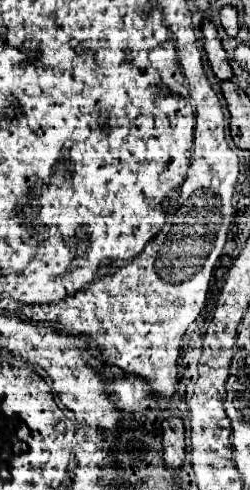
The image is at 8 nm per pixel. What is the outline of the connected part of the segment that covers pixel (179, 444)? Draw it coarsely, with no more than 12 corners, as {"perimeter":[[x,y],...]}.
{"perimeter":[[183,419],[161,423],[165,465],[177,469],[185,459]]}

